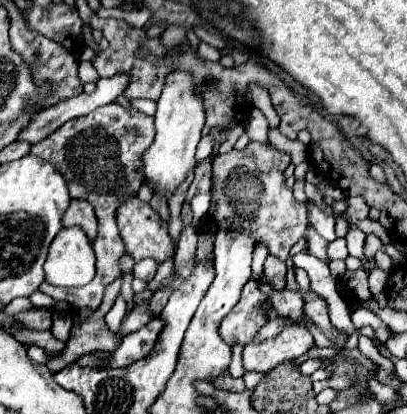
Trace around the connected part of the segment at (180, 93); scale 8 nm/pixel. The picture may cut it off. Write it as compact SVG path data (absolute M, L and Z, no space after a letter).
M169 72L161 98L157 100L155 112L155 142L143 154L145 176L155 182L161 196L171 198L175 188L185 180L185 176L195 168L195 150L201 140L201 128L205 126L205 104L193 88L193 76L189 72Z

